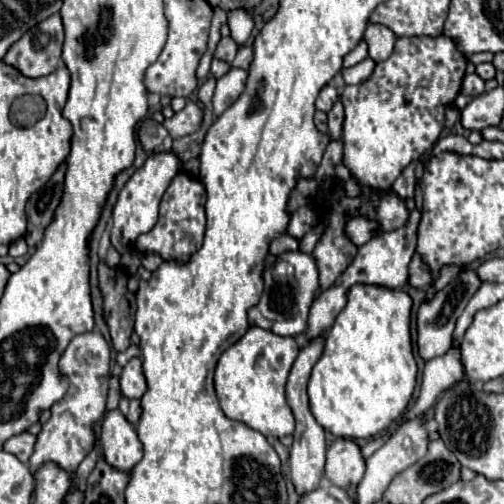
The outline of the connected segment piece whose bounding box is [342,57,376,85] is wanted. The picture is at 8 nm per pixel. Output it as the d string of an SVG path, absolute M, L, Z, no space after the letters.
M366 57L362 63L350 67L350 69L342 69L342 75L344 75L344 81L348 85L358 85L358 83L364 83L370 79L370 75L374 73L374 61L370 57Z

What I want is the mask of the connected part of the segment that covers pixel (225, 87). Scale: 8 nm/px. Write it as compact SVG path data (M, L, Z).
M232 67L224 77L220 77L216 81L216 91L214 91L214 99L212 99L216 115L222 115L238 99L238 95L244 91L246 77L248 77L246 69Z

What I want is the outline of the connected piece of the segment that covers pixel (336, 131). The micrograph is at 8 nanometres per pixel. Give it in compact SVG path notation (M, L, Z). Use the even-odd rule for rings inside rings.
M338 101L330 113L328 113L328 135L334 141L334 137L342 137L342 123L344 123L344 111L342 111L342 103Z

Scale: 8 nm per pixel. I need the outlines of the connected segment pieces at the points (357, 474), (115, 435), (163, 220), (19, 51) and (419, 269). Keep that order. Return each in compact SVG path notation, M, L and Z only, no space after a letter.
M336 439L326 453L324 477L344 491L354 491L364 475L364 457L350 439Z
M118 409L104 415L100 441L106 463L118 471L130 473L130 469L134 469L134 465L142 459L142 443L136 429Z
M186 171L178 173L162 197L158 223L150 233L144 233L136 239L136 249L142 253L158 253L162 255L162 259L186 261L190 253L198 251L202 245L204 227L206 227L204 199L206 199L206 191L202 181L198 177L192 177Z
M52 15L38 27L26 31L6 53L4 63L12 65L26 77L44 77L54 73L62 53L62 19Z
M416 253L414 259L412 259L412 263L410 263L410 279L408 279L408 283L410 283L412 287L426 289L426 287L430 285L430 279L432 279L432 275L430 275L428 267L422 265L422 259L420 259L420 255Z

